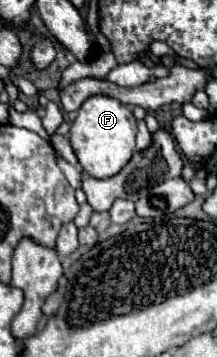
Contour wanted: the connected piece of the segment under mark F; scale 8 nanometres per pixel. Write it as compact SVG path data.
M91 96L83 102L77 112L77 118L71 124L71 146L79 158L83 170L93 178L115 176L129 160L135 150L137 120L133 112L111 96Z

